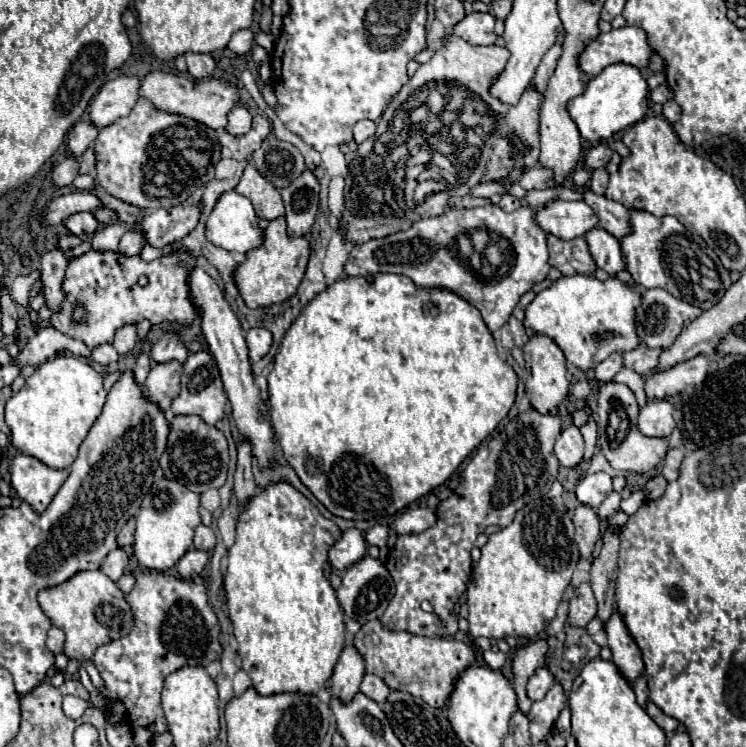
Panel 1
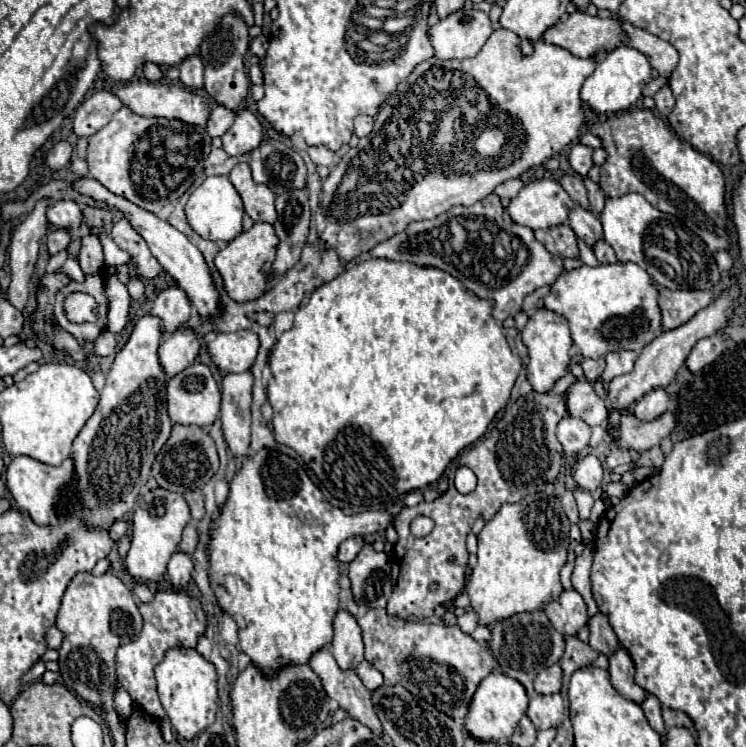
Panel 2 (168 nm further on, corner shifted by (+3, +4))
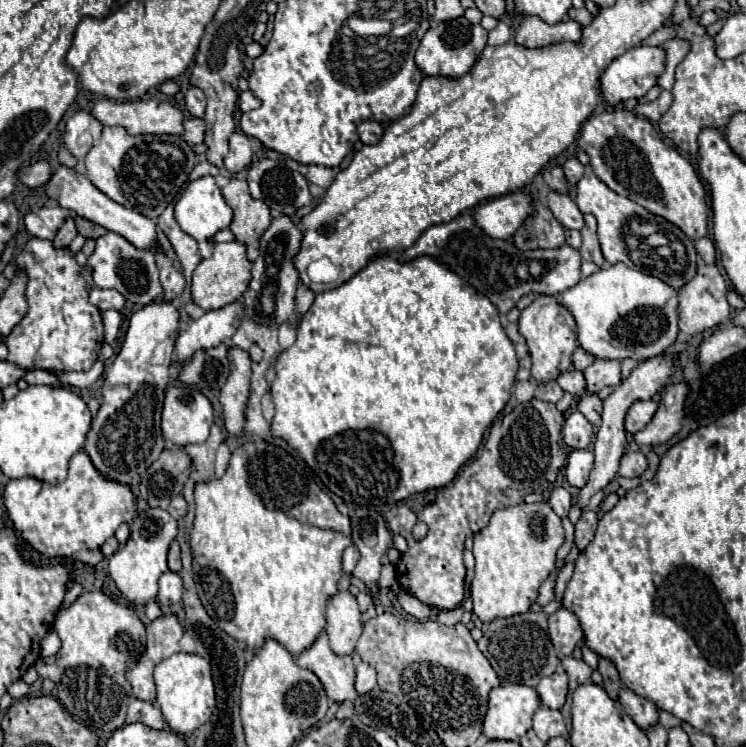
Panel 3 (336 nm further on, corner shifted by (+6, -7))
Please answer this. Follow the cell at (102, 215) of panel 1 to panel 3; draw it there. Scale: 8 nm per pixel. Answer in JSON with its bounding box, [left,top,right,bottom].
[73,215,107,239]

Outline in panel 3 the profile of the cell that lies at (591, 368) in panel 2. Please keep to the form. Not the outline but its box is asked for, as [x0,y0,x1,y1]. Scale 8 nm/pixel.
[557,369,587,397]

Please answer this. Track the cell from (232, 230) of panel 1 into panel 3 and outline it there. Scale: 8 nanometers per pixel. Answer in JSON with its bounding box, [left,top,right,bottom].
[175,177,233,243]

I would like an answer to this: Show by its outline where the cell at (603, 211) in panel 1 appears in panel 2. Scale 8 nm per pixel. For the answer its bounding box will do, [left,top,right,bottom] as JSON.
[558,174,590,210]

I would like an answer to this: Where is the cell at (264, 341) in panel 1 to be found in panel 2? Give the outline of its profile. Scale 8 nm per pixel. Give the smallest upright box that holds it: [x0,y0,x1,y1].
[208,330,258,372]

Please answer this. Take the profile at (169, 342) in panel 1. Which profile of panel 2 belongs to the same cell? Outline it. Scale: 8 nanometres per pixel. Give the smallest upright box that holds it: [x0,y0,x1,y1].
[152,286,192,332]

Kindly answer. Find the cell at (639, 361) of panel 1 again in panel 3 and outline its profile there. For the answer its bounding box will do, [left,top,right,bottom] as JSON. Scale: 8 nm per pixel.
[585,359,621,393]

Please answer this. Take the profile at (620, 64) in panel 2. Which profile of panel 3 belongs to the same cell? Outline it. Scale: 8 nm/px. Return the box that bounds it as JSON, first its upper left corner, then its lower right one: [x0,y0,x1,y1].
[597,47,665,107]

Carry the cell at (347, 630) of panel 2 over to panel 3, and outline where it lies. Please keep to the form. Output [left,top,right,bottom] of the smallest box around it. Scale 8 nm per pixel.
[327,591,361,655]

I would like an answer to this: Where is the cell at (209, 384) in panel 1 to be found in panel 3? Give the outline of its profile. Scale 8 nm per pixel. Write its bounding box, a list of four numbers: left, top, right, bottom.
[163,385,213,447]

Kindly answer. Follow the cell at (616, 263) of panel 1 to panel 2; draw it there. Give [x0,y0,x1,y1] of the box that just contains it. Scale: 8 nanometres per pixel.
[568,204,602,246]

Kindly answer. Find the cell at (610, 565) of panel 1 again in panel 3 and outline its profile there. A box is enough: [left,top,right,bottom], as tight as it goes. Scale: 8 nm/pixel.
[597,657,621,701]

